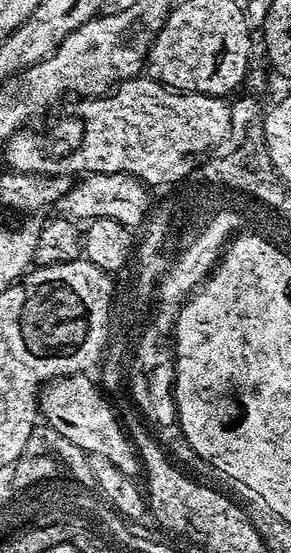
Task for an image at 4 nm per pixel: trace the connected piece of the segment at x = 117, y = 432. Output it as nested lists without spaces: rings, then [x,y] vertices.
[[[75,373],[73,377],[62,377],[58,381],[51,382],[43,390],[42,393],[42,417],[46,420],[47,428],[53,429],[58,435],[64,435],[70,439],[71,443],[76,444],[86,454],[93,457],[101,457],[109,460],[110,463],[118,467],[128,477],[135,478],[141,472],[142,466],[140,458],[136,452],[136,446],[129,434],[126,432],[125,426],[120,425],[120,421],[116,418],[117,410],[110,404],[106,398],[101,396],[101,392],[94,388],[89,376],[83,373]]]

